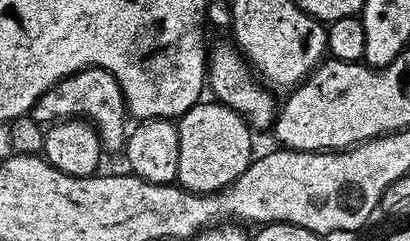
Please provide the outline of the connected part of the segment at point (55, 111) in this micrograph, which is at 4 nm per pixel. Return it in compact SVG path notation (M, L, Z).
M83 68L74 74L70 74L66 78L62 78L62 82L58 82L54 86L50 86L50 90L46 90L46 94L42 94L42 98L38 98L38 102L34 102L30 113L30 120L36 126L51 126L60 123L62 120L86 120L96 132L100 135L100 142L105 153L116 152L123 153L124 143L128 140L130 131L130 113L126 106L126 98L122 94L122 86L118 84L118 78L114 78L114 74L105 68Z

